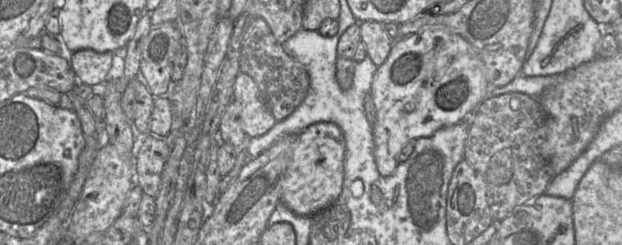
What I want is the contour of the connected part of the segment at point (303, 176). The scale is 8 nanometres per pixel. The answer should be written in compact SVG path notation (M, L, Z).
M318 122L303 130L282 182L280 202L301 216L313 216L335 204L342 192L344 156L344 136L336 124Z

